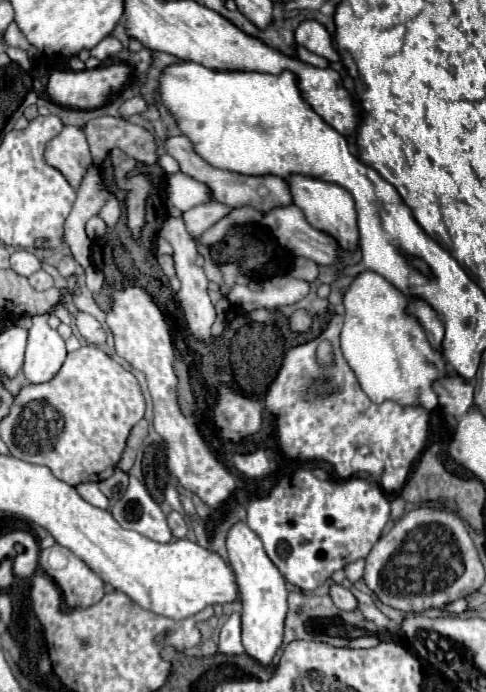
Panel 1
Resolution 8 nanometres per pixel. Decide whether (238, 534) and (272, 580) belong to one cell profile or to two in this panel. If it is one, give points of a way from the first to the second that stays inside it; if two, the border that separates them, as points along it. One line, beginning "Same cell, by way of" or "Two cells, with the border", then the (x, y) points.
Same cell, by way of (249, 563)

